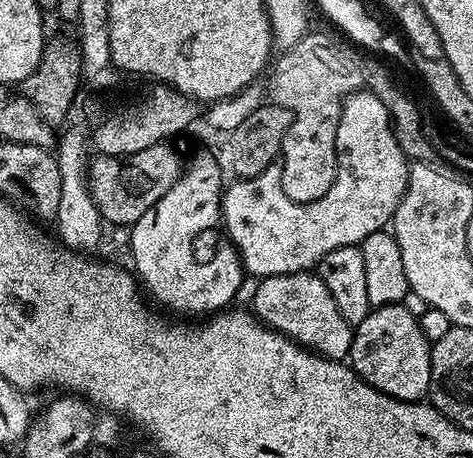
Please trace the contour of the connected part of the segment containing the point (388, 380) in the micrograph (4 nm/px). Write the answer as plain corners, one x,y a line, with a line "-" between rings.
409,305
375,306
359,326
354,327
354,339
348,355
349,365
372,388
405,402
420,402
430,392
430,348
431,342
420,332
418,314
409,310

